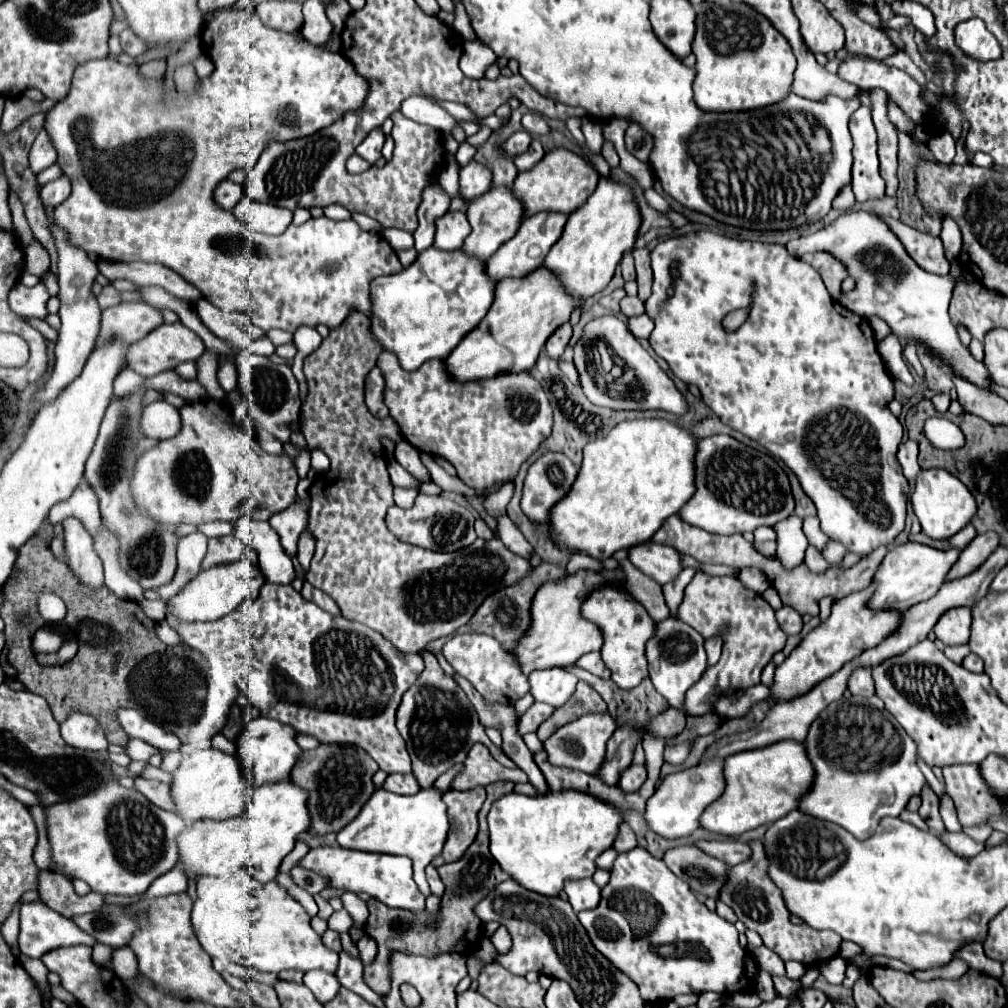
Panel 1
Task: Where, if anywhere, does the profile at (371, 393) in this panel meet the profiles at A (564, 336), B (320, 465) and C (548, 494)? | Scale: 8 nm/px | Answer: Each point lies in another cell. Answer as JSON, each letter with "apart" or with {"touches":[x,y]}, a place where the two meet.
{"A":"apart","B":"apart","C":"apart"}

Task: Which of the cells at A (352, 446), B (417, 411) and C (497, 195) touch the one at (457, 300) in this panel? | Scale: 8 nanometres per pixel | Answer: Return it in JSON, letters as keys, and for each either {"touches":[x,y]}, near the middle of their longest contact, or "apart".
{"A":{"touches":[371,334]},"B":{"touches":[407,369]},"C":{"touches":[470,256]}}

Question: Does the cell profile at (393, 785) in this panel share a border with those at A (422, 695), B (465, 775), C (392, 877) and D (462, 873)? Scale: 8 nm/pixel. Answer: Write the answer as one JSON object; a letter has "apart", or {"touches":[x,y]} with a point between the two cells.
{"A":{"touches":[416,780]},"B":"apart","C":"apart","D":"apart"}

